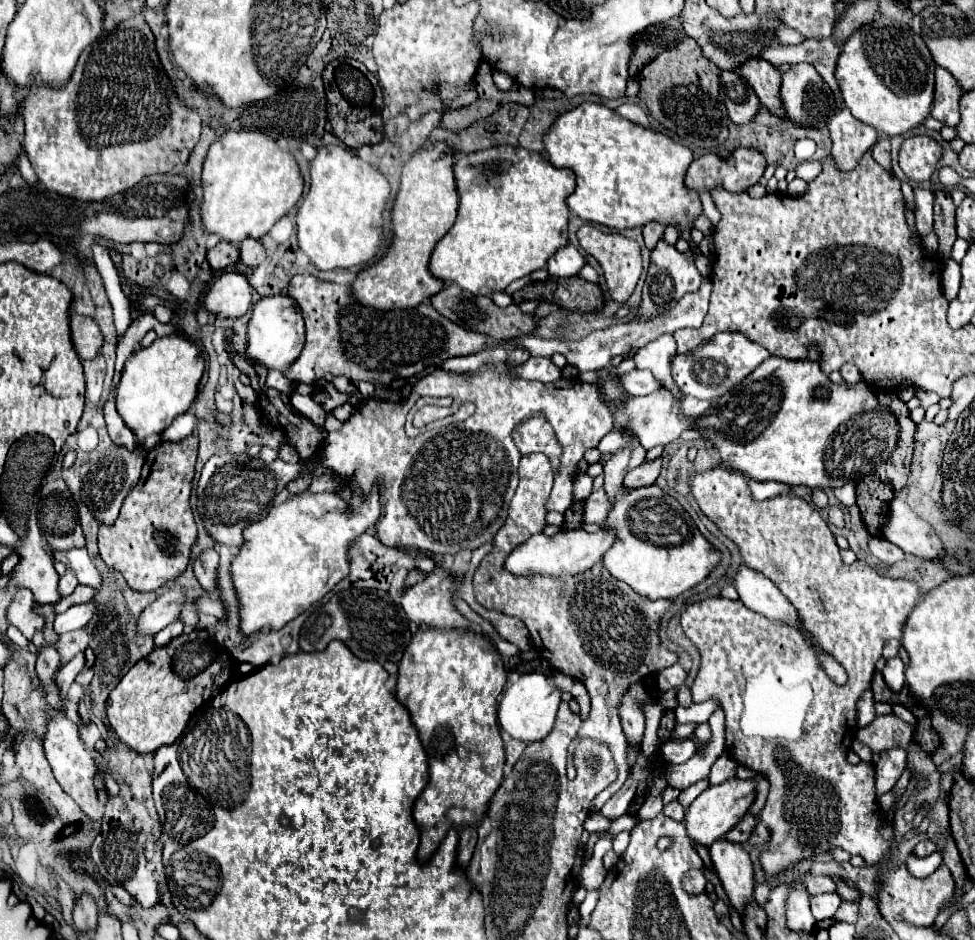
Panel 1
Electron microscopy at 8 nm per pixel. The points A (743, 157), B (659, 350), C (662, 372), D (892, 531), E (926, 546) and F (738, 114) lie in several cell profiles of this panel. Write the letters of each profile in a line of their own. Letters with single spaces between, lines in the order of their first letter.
A
B C
D E
F

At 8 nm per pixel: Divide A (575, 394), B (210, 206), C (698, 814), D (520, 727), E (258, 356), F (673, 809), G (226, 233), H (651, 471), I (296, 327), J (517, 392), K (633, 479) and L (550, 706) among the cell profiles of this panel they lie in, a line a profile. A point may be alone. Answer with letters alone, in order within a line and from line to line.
A J
B G
C
D L
E I
F
H K

